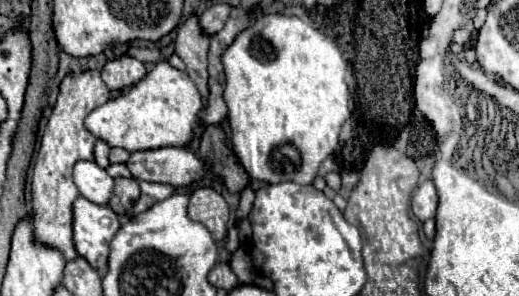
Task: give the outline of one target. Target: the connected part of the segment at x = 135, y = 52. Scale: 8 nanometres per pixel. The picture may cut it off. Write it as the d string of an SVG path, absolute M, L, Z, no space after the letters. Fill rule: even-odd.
M129 46L127 54L143 63L156 62L160 59L160 50L158 48L136 48Z

